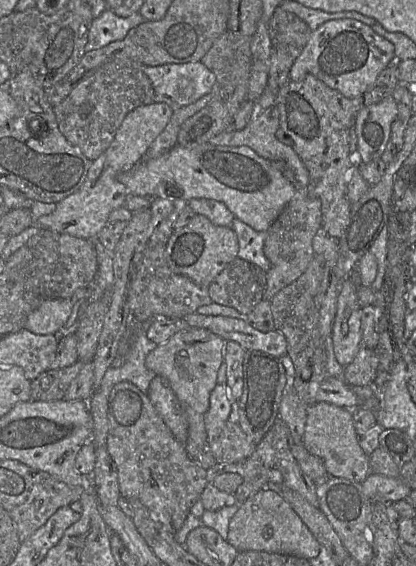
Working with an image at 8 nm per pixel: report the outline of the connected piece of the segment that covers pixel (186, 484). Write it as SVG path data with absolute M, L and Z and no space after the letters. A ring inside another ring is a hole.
M122 381L112 388L108 398L108 420L106 448L117 468L120 495L128 501L138 499L148 508L152 518L160 522L169 534L175 537L192 506L200 499L201 493L209 484L207 470L190 458L185 445L174 437L148 394L133 383Z

